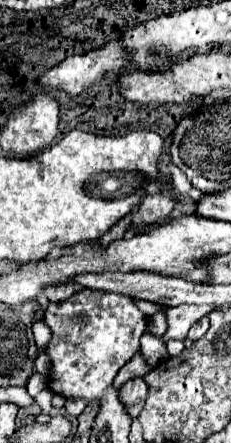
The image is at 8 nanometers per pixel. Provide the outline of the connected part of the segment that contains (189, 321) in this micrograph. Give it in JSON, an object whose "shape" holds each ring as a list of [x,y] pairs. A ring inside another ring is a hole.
{"shape":[[[178,305],[174,309],[166,309],[166,317],[168,317],[168,331],[164,333],[164,337],[160,337],[164,343],[168,343],[170,339],[186,339],[188,329],[202,319],[204,315],[208,315],[212,309],[198,307],[198,305]]]}

